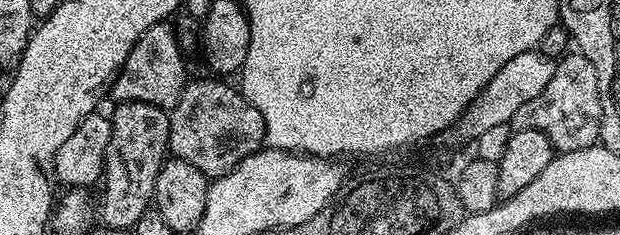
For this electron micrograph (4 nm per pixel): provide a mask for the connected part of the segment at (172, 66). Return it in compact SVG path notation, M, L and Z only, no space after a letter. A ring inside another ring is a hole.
M162 22L146 29L134 49L130 49L130 57L126 57L120 72L112 80L110 95L116 103L149 103L165 109L171 109L176 104L190 75L184 68L180 43L168 26L167 22Z

